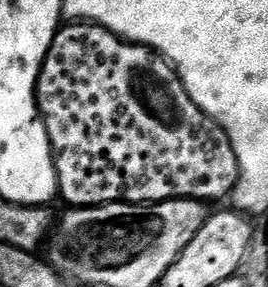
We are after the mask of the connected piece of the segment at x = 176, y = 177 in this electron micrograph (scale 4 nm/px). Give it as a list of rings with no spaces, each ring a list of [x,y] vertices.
[[[92,21],[70,22],[62,26],[51,41],[51,49],[43,61],[37,78],[37,109],[41,120],[45,123],[49,144],[53,150],[53,164],[57,170],[57,190],[60,198],[62,200],[65,198],[69,202],[70,208],[102,207],[108,203],[161,205],[166,200],[221,199],[224,195],[225,198],[232,196],[237,179],[241,175],[239,161],[235,157],[235,149],[231,149],[227,133],[210,115],[203,114],[193,104],[169,60],[161,58],[157,52],[150,51],[139,43],[130,43],[117,35],[112,35],[106,27],[98,27]]]

